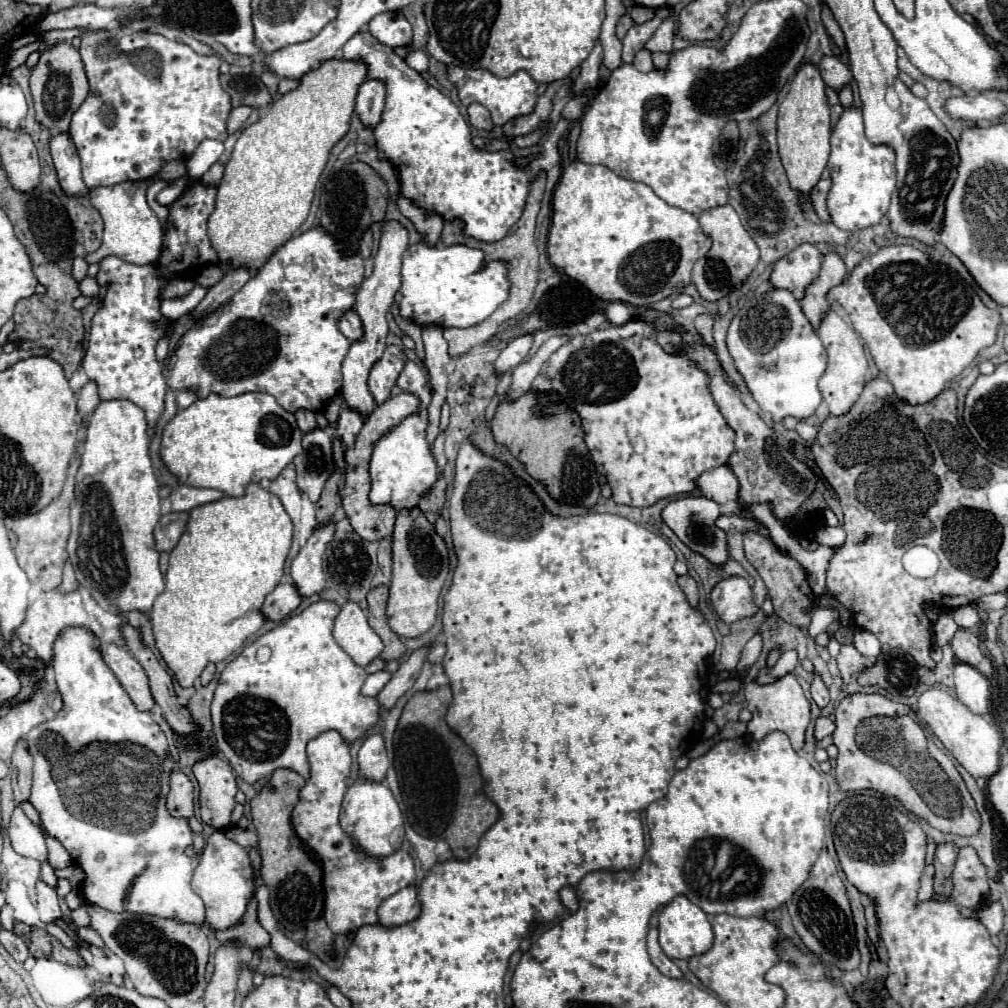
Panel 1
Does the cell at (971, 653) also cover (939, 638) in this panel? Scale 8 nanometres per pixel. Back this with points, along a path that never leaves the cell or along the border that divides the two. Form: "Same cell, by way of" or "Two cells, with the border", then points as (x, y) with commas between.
Two cells, with the border (952, 640), (954, 638), (954, 635), (960, 630), (960, 628)

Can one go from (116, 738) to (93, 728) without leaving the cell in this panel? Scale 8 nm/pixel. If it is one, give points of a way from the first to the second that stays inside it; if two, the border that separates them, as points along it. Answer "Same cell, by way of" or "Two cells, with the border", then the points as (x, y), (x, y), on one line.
Same cell, by way of (106, 728)

